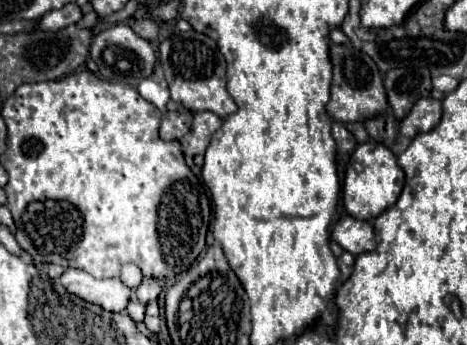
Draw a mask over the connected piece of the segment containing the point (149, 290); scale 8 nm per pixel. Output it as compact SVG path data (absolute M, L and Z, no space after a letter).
M143 277L141 285L139 285L139 289L137 289L139 299L145 301L145 303L151 301L151 299L157 299L157 297L159 297L159 291L161 291L161 287L157 285L157 281L155 281L153 277Z

